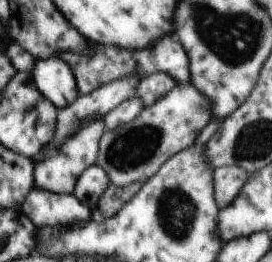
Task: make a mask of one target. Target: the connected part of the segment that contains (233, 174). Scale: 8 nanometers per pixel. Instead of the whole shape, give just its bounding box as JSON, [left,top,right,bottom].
[214,166,250,209]

